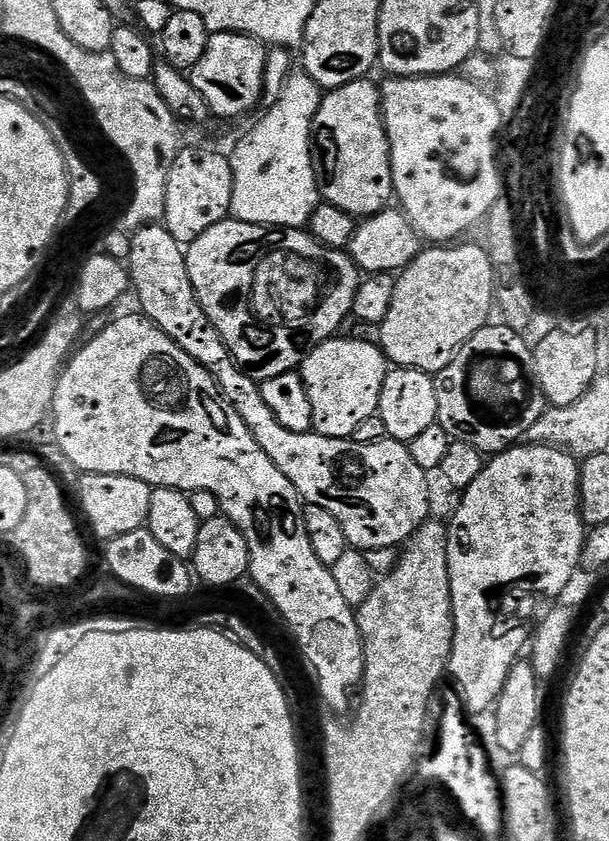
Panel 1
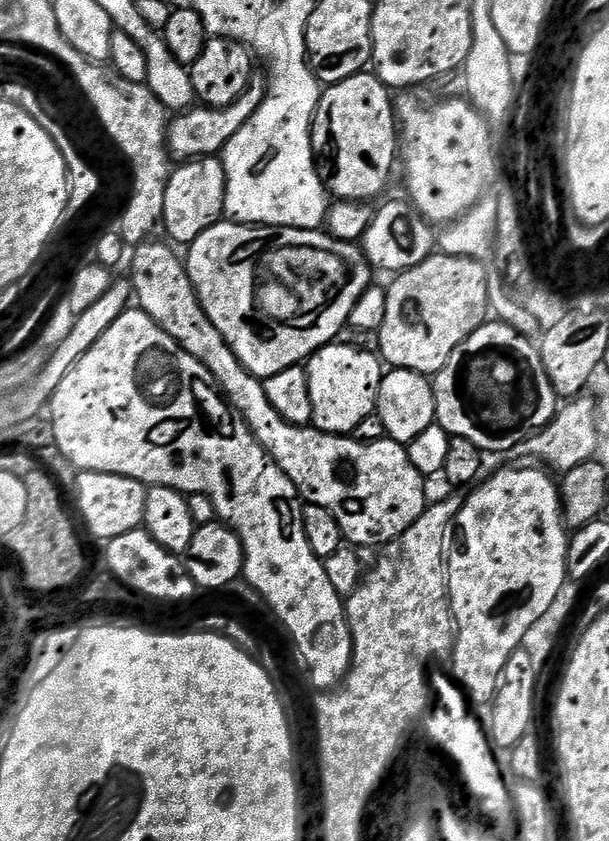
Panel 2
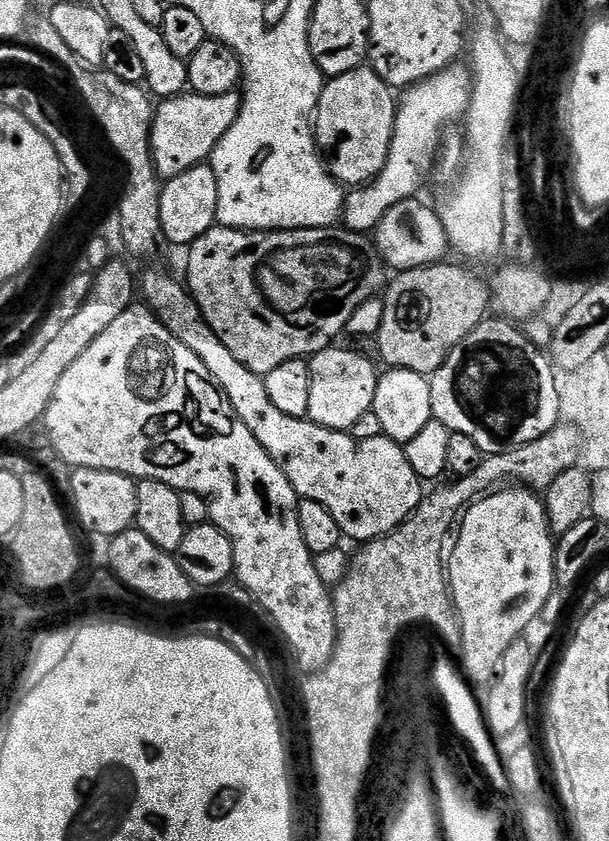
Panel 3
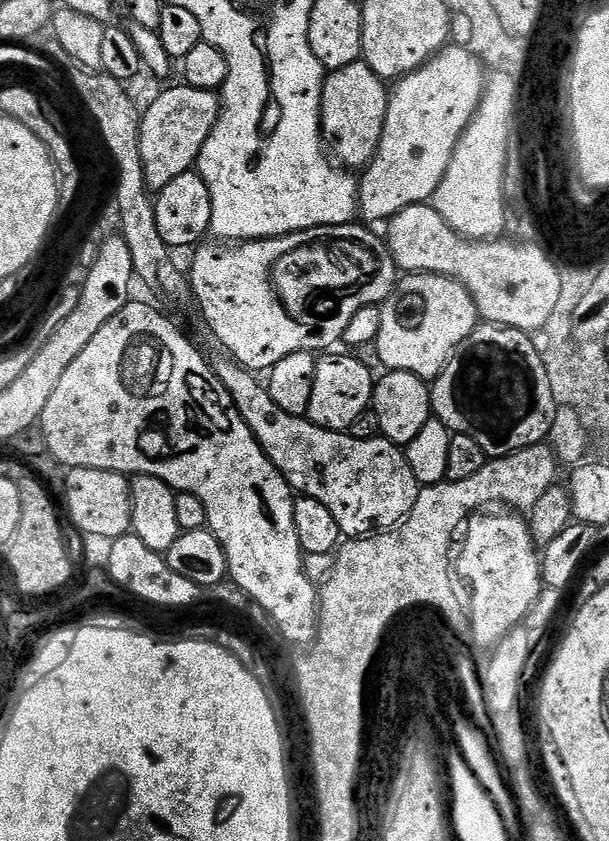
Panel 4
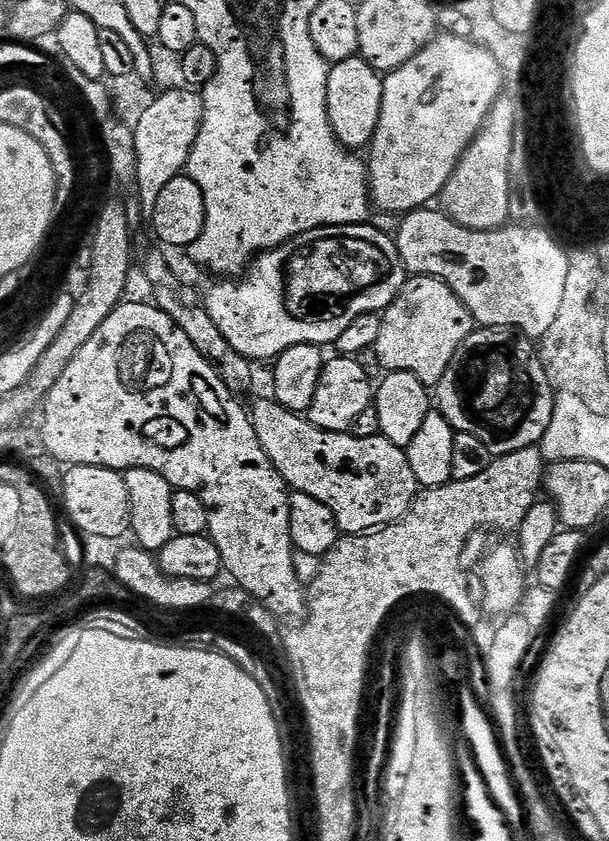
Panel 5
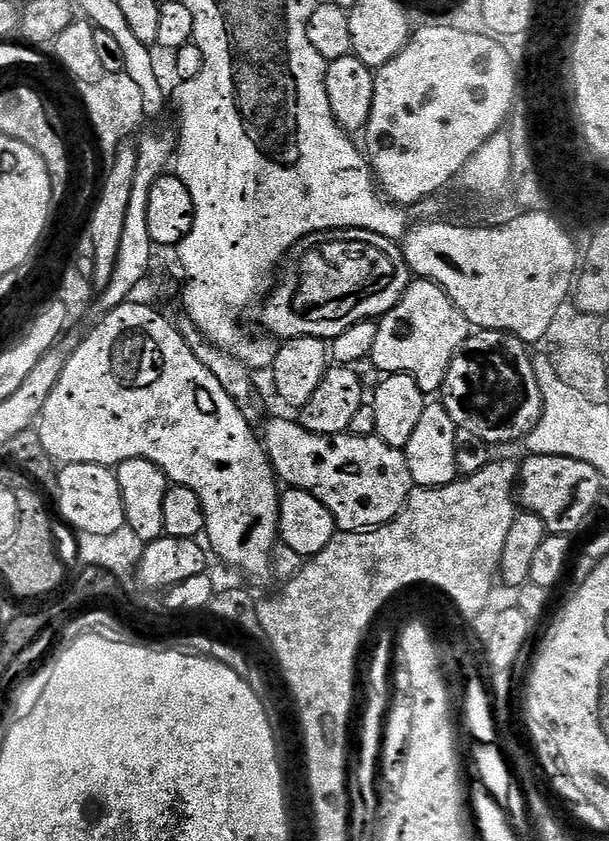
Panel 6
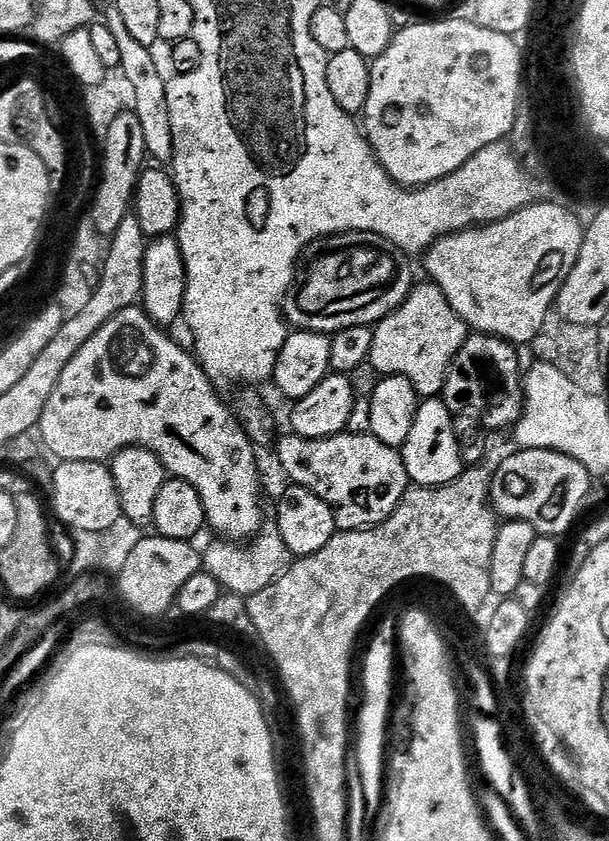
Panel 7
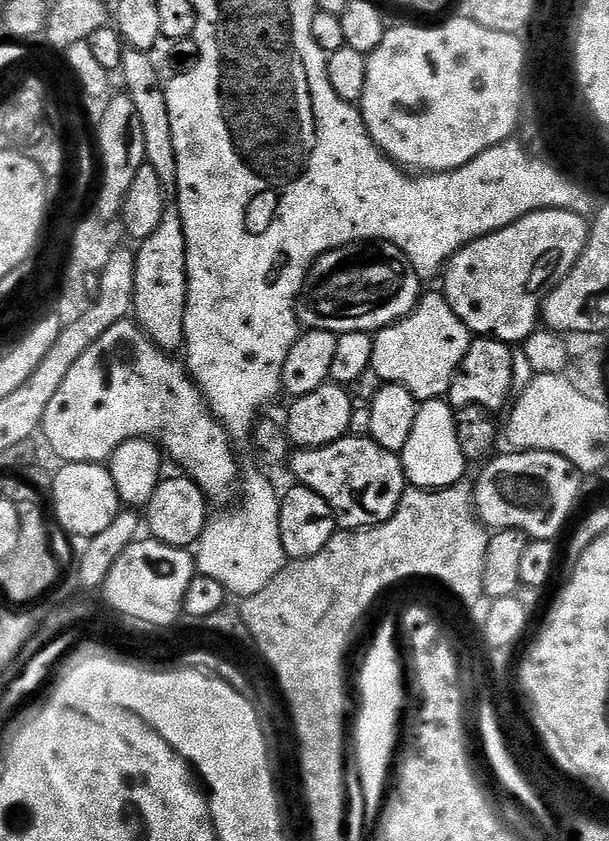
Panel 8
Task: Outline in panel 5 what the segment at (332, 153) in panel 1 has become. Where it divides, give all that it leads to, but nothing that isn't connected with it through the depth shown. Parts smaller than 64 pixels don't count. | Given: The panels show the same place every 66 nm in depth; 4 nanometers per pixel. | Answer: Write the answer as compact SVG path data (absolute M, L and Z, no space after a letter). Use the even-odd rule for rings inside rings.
M359 55L346 58L346 62L338 62L328 69L328 81L326 82L326 110L330 118L330 126L343 148L349 150L367 149L374 138L374 130L378 130L378 118L382 114L382 86L384 76L376 72L361 60Z

